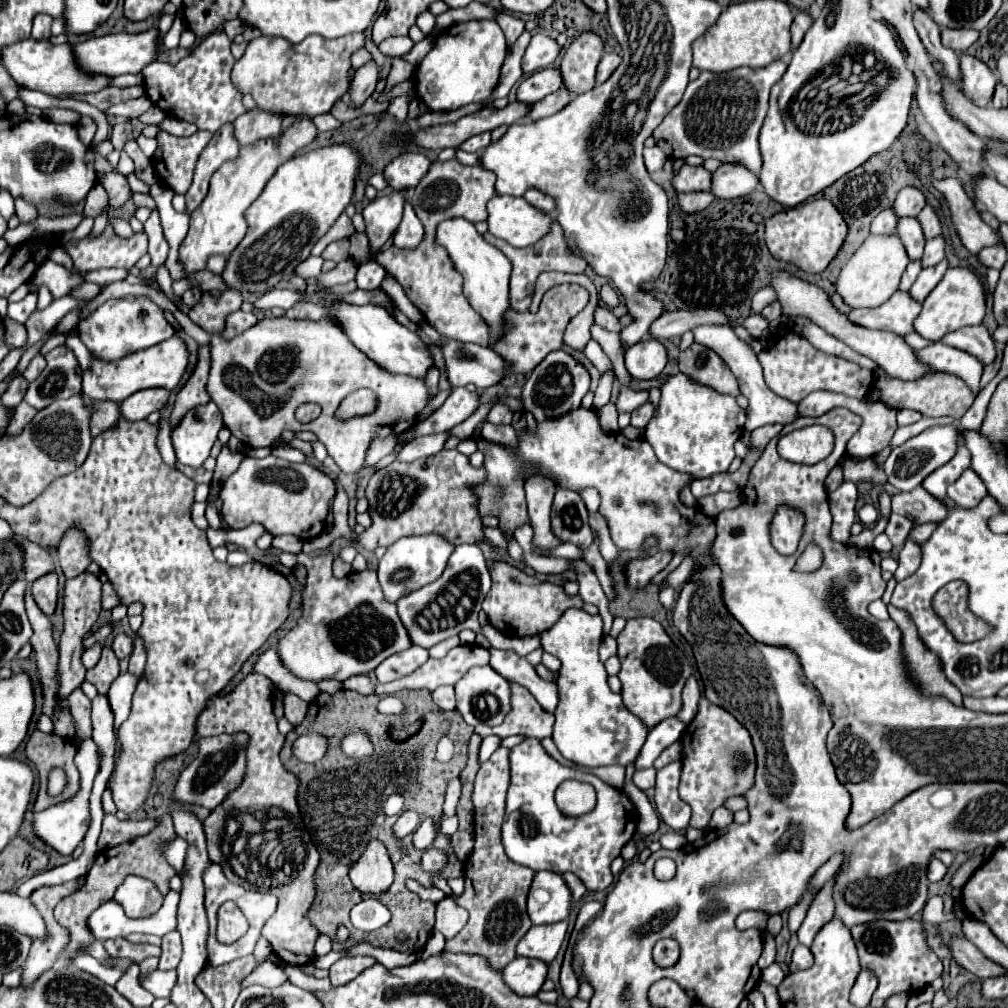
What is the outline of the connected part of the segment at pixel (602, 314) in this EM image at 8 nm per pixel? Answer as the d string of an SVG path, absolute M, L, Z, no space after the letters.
M598 304L594 318L596 318L596 324L600 324L606 330L614 330L614 332L622 330L622 326L618 324L618 318L612 314L612 310L606 308L606 306L602 306L602 304Z

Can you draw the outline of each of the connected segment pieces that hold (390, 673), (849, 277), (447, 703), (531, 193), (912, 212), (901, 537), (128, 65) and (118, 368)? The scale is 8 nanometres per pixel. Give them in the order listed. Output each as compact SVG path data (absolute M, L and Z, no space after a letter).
M412 646L404 652L392 654L388 656L378 668L376 668L376 676L380 682L390 682L396 680L404 674L414 672L416 668L420 668L424 662L428 660L428 650L420 648L420 646Z
M870 234L866 242L856 250L856 254L848 260L838 276L836 290L842 294L844 302L852 308L874 308L884 304L900 286L902 272L908 266L908 254L898 234Z
M440 686L432 692L434 702L438 704L438 708L442 710L454 710L456 708L456 700L454 700L454 686Z
M530 188L530 190L524 194L524 200L526 200L528 204L540 208L540 210L546 212L546 214L552 214L552 212L556 210L556 200L554 200L552 196L536 190L536 188Z
M904 186L898 192L894 208L900 218L902 216L918 216L920 210L924 208L924 204L926 204L926 196L922 190L918 190L916 186Z
M892 514L892 516L890 516L890 522L888 522L888 526L886 526L886 536L890 538L890 542L892 542L894 546L900 546L900 544L904 544L904 540L908 538L912 526L914 526L914 524L912 524L910 518L900 516L900 514Z
M156 28L142 32L142 34L108 34L100 38L90 38L82 44L76 44L76 56L80 56L84 68L92 68L92 72L108 74L108 76L120 76L120 74L138 74L142 68L158 60L158 54L162 50L160 44L160 32Z
M66 332L66 348L70 348L78 360L78 364L82 366L82 392L86 396L92 396L94 400L112 400L112 402L122 402L124 398L128 398L130 394L144 390L144 388L176 388L188 368L188 346L184 344L182 338L172 336L166 342L160 342L152 348L134 352L132 356L124 356L124 360L120 360L120 364L100 364L100 360L92 360L92 356L88 356L88 350L84 348L84 344L80 342L80 338L76 334Z

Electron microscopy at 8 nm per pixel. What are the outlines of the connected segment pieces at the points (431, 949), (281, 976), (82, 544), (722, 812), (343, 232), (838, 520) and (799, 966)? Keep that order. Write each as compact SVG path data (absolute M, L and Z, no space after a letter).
M434 930L434 934L428 938L428 942L426 942L426 946L424 946L424 950L422 950L422 954L420 954L420 958L426 958L426 956L432 956L432 954L436 954L436 952L442 952L444 950L444 936L440 934L440 932L436 932Z
M264 962L260 964L254 972L250 972L244 980L242 980L242 988L248 988L252 984L262 984L262 986L278 986L286 980L286 974L282 972L282 968L278 964L272 962Z
M68 528L68 532L64 532L58 544L58 564L66 578L78 576L92 564L88 538L80 532L80 528Z
M716 808L714 810L714 814L712 814L712 818L710 818L710 824L708 824L708 828L724 828L724 826L728 826L732 822L732 812L728 812L726 808Z
M342 214L342 216L336 220L336 224L316 242L316 246L312 248L312 254L314 254L314 256L320 256L328 244L332 244L332 242L336 242L336 240L342 240L342 238L350 238L352 234L354 234L352 220L350 220L346 214Z
M842 482L842 486L828 494L830 508L832 508L832 530L830 538L834 542L848 542L850 529L855 522L855 505L858 488L854 482Z
M798 944L798 946L794 948L794 952L792 952L792 960L790 960L790 972L808 970L808 968L812 966L812 960L814 960L814 956L812 956L810 948L806 948L806 946Z

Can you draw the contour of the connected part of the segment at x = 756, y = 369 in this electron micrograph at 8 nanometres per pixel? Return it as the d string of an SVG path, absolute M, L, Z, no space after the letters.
M702 324L702 326L696 326L692 330L694 334L694 340L704 344L706 348L714 350L732 370L732 374L736 376L738 380L738 388L740 392L748 398L748 410L746 410L746 430L752 432L760 426L766 426L766 424L792 424L794 420L800 418L798 414L798 404L786 400L786 398L780 398L776 396L766 384L764 384L764 378L762 378L762 368L756 360L756 354L734 334L734 330L726 324Z

